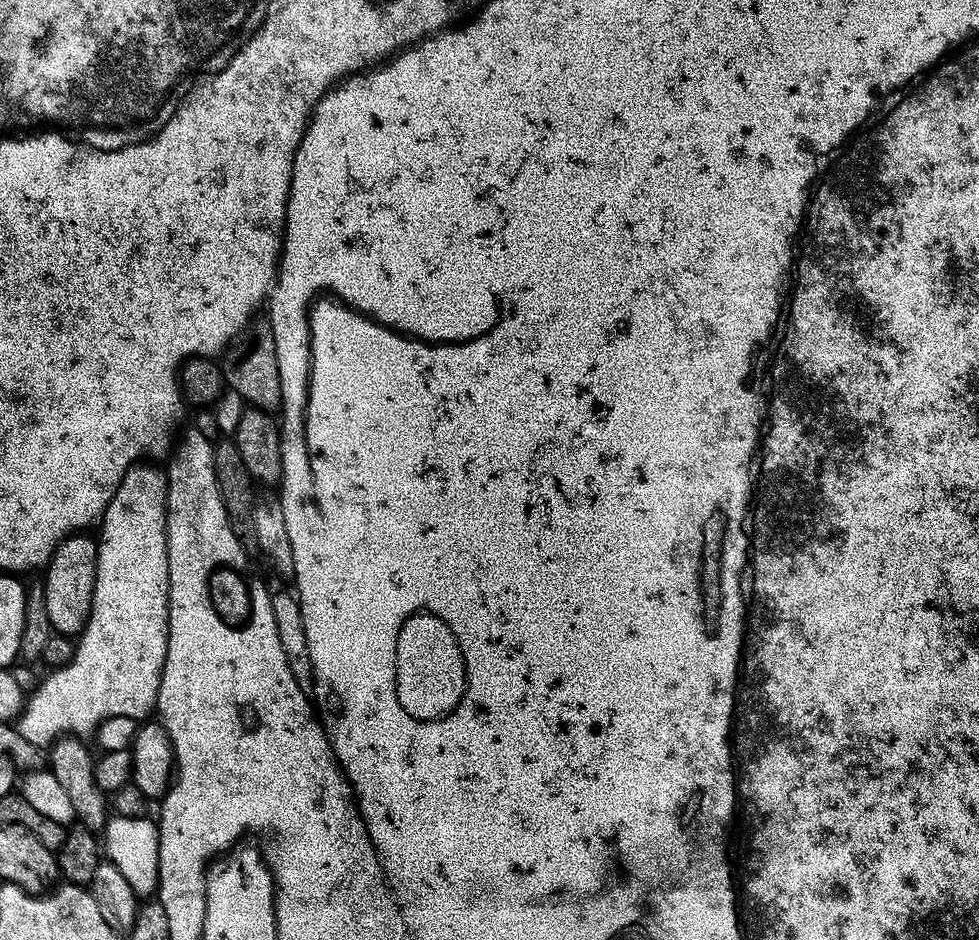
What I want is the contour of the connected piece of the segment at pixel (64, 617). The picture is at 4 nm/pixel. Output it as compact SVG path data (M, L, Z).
M73 534L62 541L52 553L52 558L43 573L45 576L42 578L42 585L45 592L46 614L49 616L53 633L76 638L87 626L96 585L97 551L98 544L93 537L91 540L88 534Z

